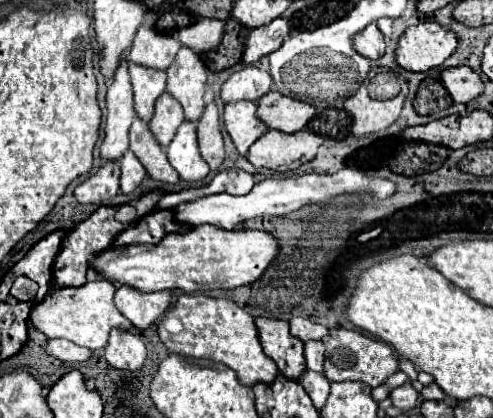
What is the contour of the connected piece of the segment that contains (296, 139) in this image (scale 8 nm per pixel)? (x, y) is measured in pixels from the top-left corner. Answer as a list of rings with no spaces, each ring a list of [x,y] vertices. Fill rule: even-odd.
[[[267,130],[267,134],[263,134],[249,148],[245,158],[257,168],[271,168],[271,170],[287,172],[313,160],[321,142],[323,142],[321,136],[309,130],[299,130],[293,134]]]

